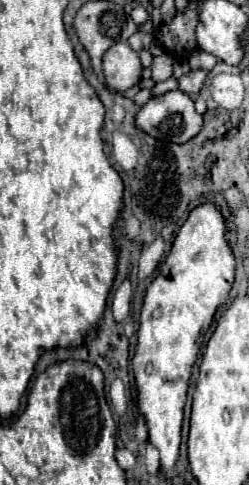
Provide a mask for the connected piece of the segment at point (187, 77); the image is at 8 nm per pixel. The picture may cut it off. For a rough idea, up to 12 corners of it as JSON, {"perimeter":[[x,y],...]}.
{"perimeter":[[207,72],[183,74],[179,90],[191,98],[199,94]]}

